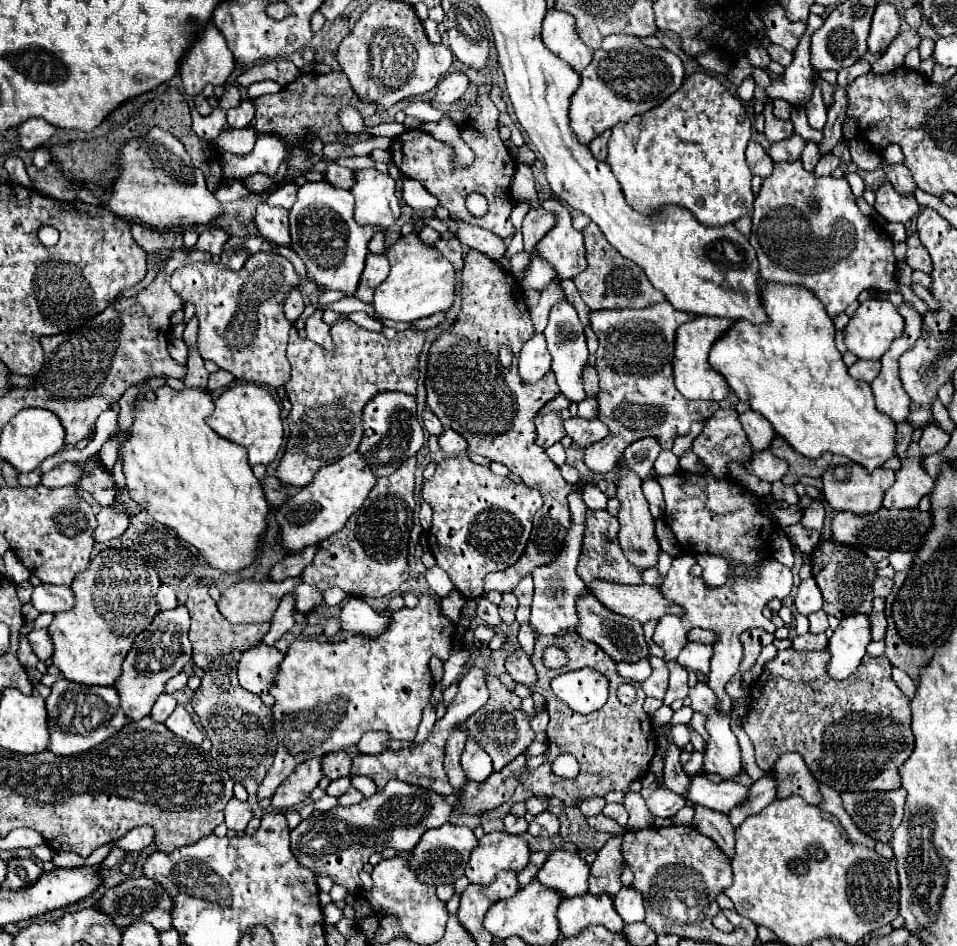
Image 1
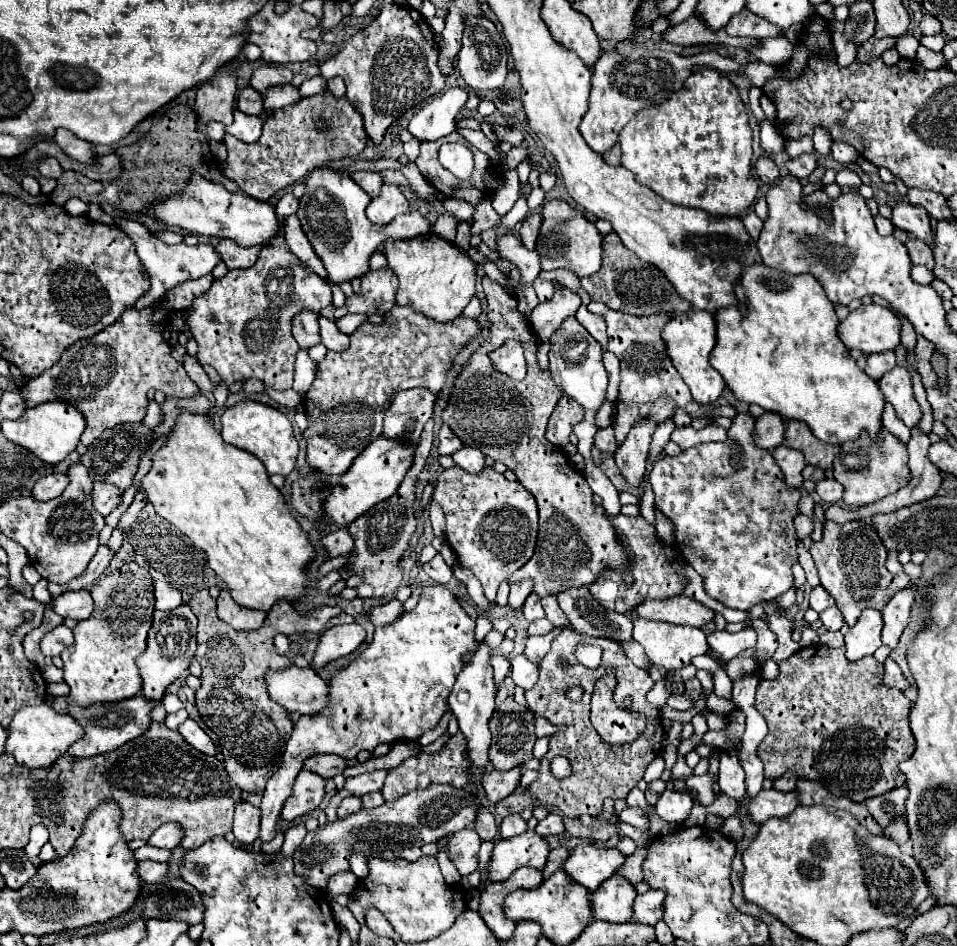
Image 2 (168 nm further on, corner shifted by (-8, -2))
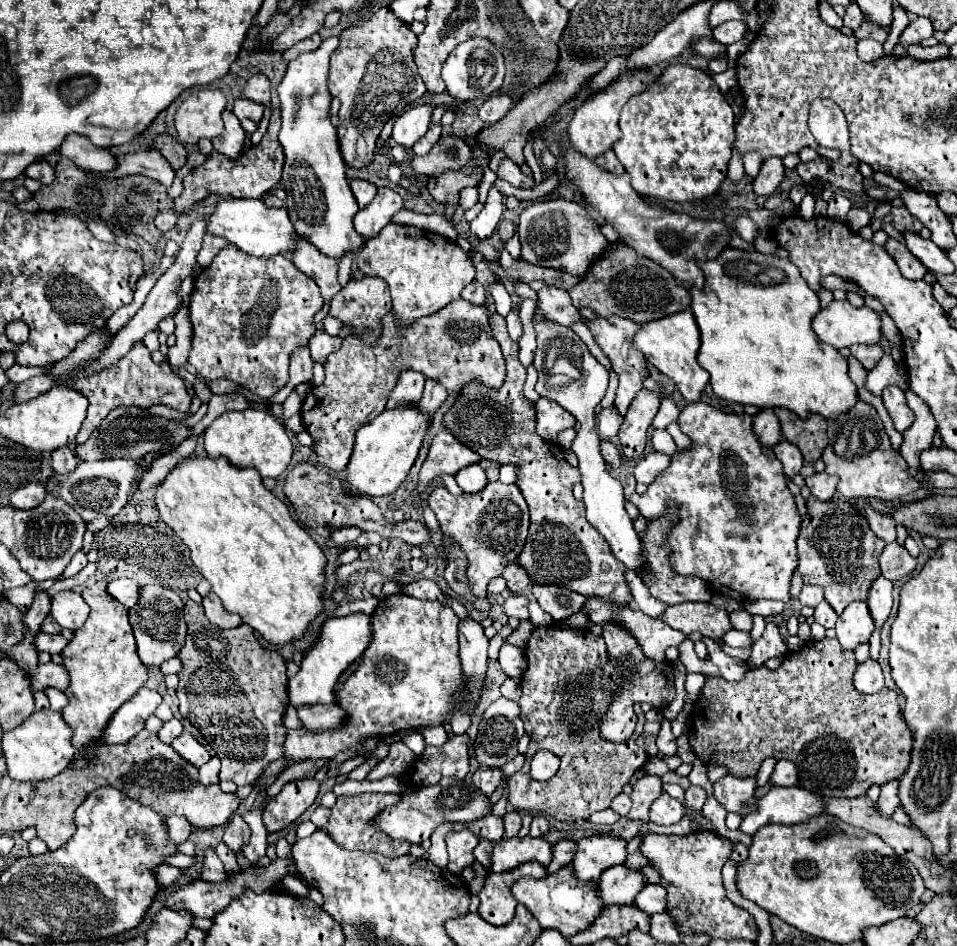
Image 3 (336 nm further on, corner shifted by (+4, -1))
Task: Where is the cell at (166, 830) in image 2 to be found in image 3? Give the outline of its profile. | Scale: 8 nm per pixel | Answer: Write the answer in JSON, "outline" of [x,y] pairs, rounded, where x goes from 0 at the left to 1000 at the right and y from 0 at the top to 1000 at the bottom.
{"outline":[[[176,864],[173,870],[176,870],[178,889],[182,889],[182,891],[192,891],[192,889],[196,889],[196,885],[199,885],[199,881],[201,881],[201,874],[199,874],[196,866]]]}

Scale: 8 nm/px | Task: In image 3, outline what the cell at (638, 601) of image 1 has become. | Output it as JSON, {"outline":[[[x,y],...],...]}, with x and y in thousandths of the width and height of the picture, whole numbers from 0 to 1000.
{"outline":[[[742,637],[702,640],[692,650],[692,656],[698,659],[702,665],[715,667],[715,671],[731,669],[734,673],[742,675],[754,675],[754,671],[765,665],[761,646]]]}

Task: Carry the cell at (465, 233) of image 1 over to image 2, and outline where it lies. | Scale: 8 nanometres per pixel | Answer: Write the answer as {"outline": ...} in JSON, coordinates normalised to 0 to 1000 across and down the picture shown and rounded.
{"outline":[[[529,247],[522,249],[518,254],[518,264],[520,264],[520,273],[531,275],[533,279],[537,279],[543,285],[543,304],[548,302],[556,302],[558,296],[562,294],[562,290],[566,288],[564,283],[564,275],[562,275],[562,266],[552,264],[539,249]]]}

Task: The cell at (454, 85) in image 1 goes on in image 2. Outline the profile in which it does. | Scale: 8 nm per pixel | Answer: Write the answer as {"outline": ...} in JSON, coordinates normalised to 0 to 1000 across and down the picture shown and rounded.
{"outline":[[[472,91],[445,108],[428,127],[426,137],[437,148],[458,148],[476,137],[476,123],[485,114],[489,97],[483,91]]]}

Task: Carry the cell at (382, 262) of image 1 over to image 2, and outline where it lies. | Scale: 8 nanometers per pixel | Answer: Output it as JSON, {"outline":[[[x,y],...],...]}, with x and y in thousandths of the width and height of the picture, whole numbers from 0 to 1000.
{"outline":[[[408,283],[387,285],[378,292],[378,307],[362,317],[364,330],[372,332],[403,332],[412,321],[416,294]]]}

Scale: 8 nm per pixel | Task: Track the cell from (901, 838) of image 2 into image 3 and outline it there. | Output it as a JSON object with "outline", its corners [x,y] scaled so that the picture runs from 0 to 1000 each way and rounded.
{"outline":[[[940,821],[938,823],[932,823],[928,826],[926,830],[922,830],[920,834],[920,845],[915,849],[915,853],[920,853],[917,857],[924,859],[926,864],[932,862],[932,857],[940,851],[940,845],[938,845],[938,828],[940,828]]]}

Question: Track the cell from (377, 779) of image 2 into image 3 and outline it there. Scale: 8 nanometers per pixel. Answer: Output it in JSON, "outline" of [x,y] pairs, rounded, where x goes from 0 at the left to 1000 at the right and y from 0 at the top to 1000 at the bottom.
{"outline":[[[416,783],[412,788],[408,788],[405,800],[401,804],[397,804],[385,817],[385,823],[393,826],[393,823],[399,823],[399,821],[405,821],[405,819],[420,819],[431,811],[433,804],[435,804],[435,798],[420,783]]]}

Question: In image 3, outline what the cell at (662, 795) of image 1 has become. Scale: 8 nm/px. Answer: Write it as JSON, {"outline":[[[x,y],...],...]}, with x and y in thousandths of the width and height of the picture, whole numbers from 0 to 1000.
{"outline":[[[692,838],[679,853],[679,868],[685,872],[704,872],[715,864],[715,853],[711,847]]]}

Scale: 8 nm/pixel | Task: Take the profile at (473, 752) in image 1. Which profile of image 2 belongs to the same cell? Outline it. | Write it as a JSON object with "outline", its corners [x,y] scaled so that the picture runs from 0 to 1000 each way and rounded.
{"outline":[[[504,679],[502,687],[497,689],[493,702],[483,706],[483,710],[476,717],[474,729],[468,738],[468,744],[472,753],[479,759],[479,767],[487,778],[489,799],[497,814],[506,814],[510,810],[510,791],[512,791],[512,772],[510,772],[510,759],[516,753],[516,721],[514,721],[514,706],[512,706],[512,685]]]}

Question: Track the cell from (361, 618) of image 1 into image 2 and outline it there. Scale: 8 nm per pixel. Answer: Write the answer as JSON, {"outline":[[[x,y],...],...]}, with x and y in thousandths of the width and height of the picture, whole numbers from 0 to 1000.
{"outline":[[[372,658],[343,664],[334,674],[334,681],[326,700],[330,706],[336,706],[341,700],[366,691],[378,679],[380,679],[380,664]]]}

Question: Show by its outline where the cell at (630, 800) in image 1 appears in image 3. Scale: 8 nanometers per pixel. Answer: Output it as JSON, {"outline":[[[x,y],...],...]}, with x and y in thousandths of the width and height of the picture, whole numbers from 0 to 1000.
{"outline":[[[648,838],[648,840],[639,847],[637,855],[642,855],[648,864],[654,864],[654,859],[658,857],[658,842],[656,842],[656,840],[652,840],[652,838]]]}

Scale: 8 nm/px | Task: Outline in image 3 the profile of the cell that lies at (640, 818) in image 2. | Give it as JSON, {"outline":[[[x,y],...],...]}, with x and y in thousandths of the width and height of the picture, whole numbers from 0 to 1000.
{"outline":[[[673,821],[662,828],[662,836],[658,840],[660,845],[660,855],[656,859],[656,866],[671,866],[677,868],[677,857],[683,845],[692,838],[692,826],[690,821]]]}

